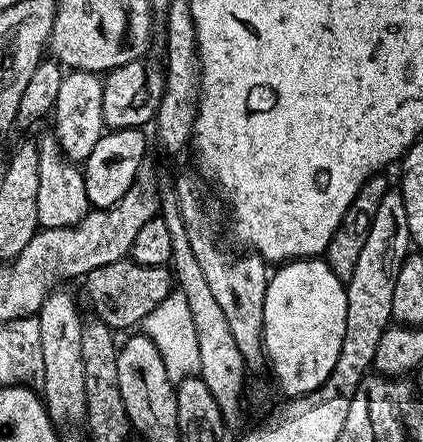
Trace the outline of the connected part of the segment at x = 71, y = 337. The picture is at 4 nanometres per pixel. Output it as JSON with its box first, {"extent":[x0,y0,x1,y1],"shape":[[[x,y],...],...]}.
{"extent":[37,290,87,426],"shape":[[[52,290],[39,307],[37,319],[41,326],[41,359],[45,362],[45,370],[41,381],[41,399],[47,405],[47,413],[51,423],[56,426],[71,424],[74,420],[82,421],[87,415],[85,406],[85,377],[83,363],[81,363],[81,330],[84,317],[79,316],[79,308],[75,300],[67,292]]]}

